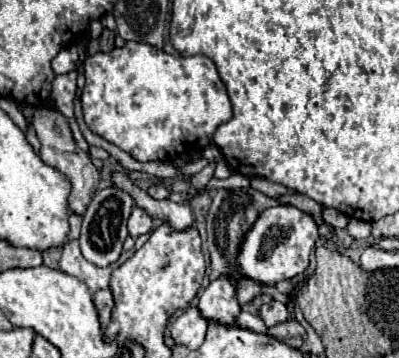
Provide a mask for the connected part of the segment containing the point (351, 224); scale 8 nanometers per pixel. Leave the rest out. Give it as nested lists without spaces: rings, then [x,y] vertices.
[[[350,218],[346,230],[356,239],[366,239],[370,236],[370,223]]]

